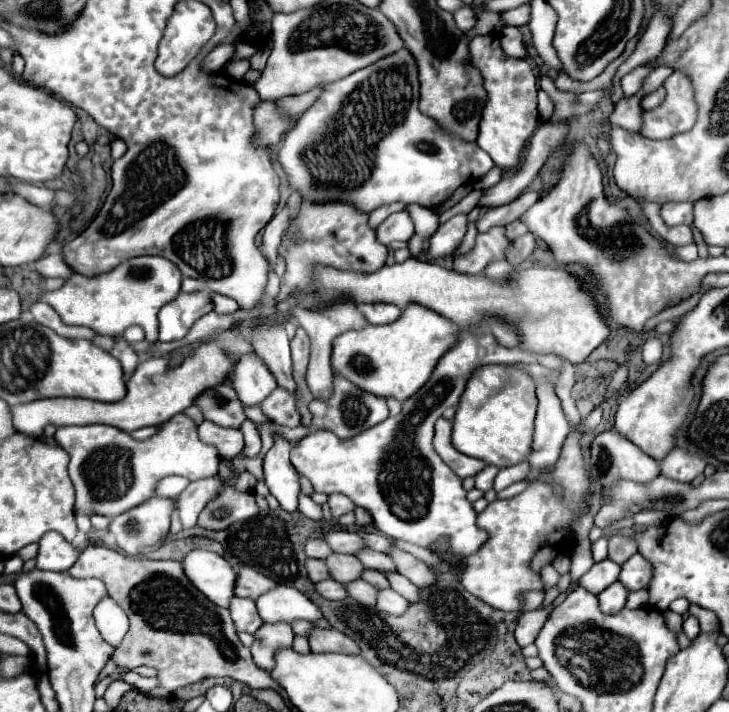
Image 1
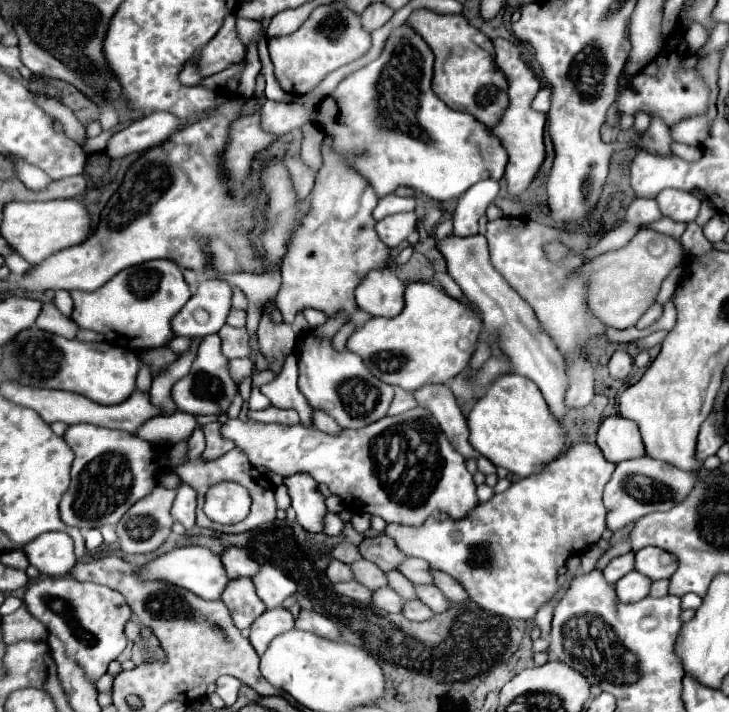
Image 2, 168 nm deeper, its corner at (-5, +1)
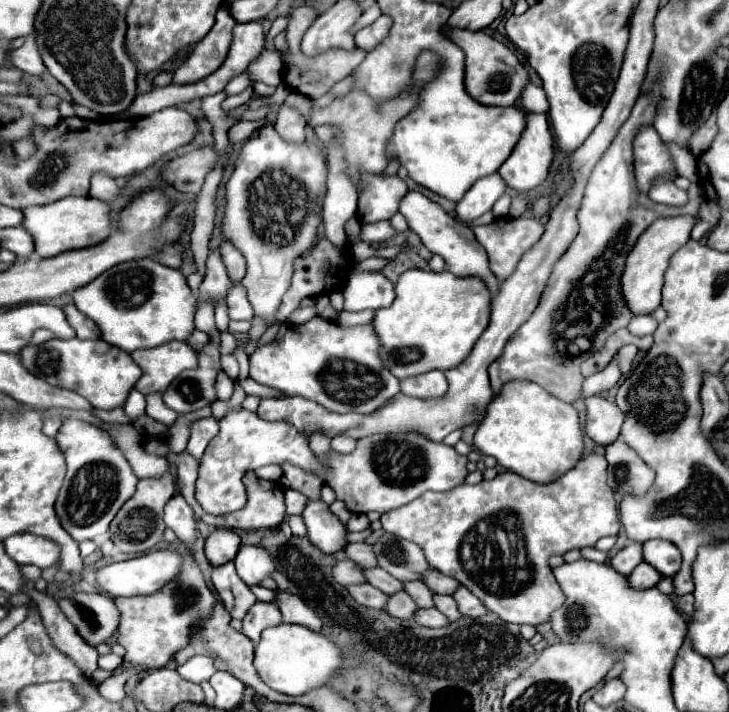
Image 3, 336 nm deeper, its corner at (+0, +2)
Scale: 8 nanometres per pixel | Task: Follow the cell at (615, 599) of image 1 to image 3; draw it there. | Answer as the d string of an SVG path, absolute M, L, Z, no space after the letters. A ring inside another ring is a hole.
M639 563L637 569L633 569L633 573L627 577L627 581L629 581L629 585L633 589L649 589L649 587L655 587L659 579L661 579L661 575L649 563Z

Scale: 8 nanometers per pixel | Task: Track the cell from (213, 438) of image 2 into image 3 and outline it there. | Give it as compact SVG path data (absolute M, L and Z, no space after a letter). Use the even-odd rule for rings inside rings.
M207 417L207 419L199 419L191 425L191 439L189 439L189 445L187 445L187 451L195 457L195 459L201 459L209 441L217 435L219 431L219 425L213 417Z

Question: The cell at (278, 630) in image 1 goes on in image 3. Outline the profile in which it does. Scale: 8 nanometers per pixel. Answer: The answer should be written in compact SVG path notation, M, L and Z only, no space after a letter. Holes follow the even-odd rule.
M255 603L243 619L243 635L247 635L253 643L259 643L263 629L277 627L281 623L281 613L275 603Z

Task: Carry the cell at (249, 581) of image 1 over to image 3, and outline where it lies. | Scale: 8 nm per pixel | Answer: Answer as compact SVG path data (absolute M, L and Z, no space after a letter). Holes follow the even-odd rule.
M217 529L205 539L205 555L213 567L221 567L237 557L241 539L231 529Z

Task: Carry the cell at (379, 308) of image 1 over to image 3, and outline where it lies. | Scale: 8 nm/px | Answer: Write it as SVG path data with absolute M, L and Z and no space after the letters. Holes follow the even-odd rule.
M357 271L349 275L343 295L347 311L377 311L393 303L395 287L381 271Z

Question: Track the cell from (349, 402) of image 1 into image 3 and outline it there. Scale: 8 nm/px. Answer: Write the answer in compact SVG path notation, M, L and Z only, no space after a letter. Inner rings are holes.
M313 317L307 323L291 325L287 329L285 339L275 345L265 345L257 349L249 357L249 377L255 379L261 385L273 387L283 391L285 395L301 395L305 399L311 399L319 405L323 405L327 411L333 413L371 413L385 401L389 401L393 395L399 393L399 381L381 365L381 359L377 357L379 341L373 333L371 325L357 325L357 327L341 327L333 321L327 321L323 317Z

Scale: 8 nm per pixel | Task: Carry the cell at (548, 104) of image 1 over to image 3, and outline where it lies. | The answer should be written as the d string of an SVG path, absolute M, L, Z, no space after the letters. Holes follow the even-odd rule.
M529 83L521 95L523 99L523 105L529 109L529 111L537 111L537 113L547 113L549 111L549 103L547 103L547 97L545 97L545 91L533 83Z

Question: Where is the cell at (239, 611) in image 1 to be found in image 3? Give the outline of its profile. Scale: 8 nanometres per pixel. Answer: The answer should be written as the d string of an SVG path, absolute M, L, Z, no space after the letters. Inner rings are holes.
M233 563L223 565L221 569L213 569L211 581L233 619L241 621L247 615L249 607L257 603L257 597L251 593L251 589L237 577Z

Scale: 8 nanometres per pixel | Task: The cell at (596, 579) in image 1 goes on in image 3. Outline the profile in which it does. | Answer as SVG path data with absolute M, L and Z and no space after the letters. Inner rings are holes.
M629 543L611 559L611 567L621 575L629 575L641 561L643 561L641 543Z

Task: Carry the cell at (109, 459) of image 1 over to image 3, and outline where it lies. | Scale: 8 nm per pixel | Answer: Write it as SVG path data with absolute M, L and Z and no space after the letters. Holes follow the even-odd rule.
M65 419L55 439L67 461L67 475L55 503L57 517L75 541L97 539L109 531L109 523L135 493L139 479L133 475L131 465L113 437L103 429L85 421Z

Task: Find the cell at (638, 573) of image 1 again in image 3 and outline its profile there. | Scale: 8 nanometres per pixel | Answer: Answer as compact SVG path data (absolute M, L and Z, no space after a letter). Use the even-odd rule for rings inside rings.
M647 541L643 543L643 561L653 565L663 577L673 577L681 567L681 553L669 541Z

